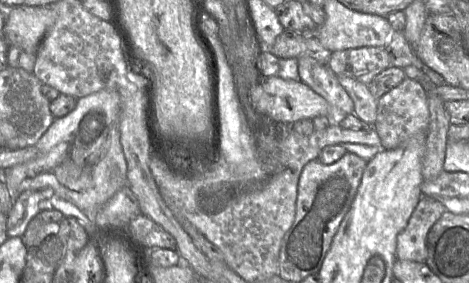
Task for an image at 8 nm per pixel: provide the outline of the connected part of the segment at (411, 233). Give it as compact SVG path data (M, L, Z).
M422 196L407 226L397 236L396 259L425 263L429 231L445 211L445 206L438 200Z

